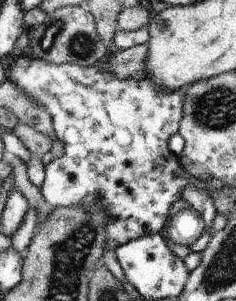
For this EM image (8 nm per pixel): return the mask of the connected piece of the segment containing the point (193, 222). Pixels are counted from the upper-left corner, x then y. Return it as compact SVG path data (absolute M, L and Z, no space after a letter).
M193 208L170 217L164 229L166 238L183 247L191 246L203 232L204 220Z

